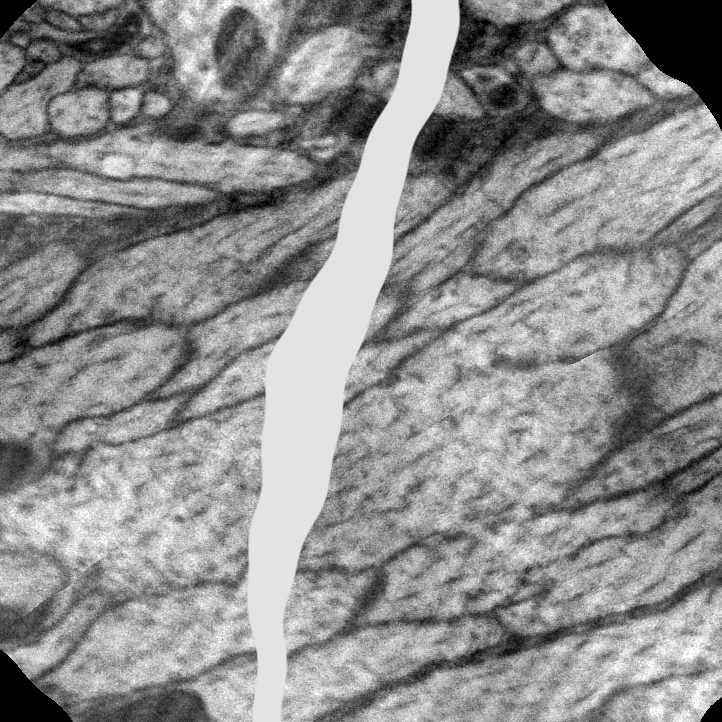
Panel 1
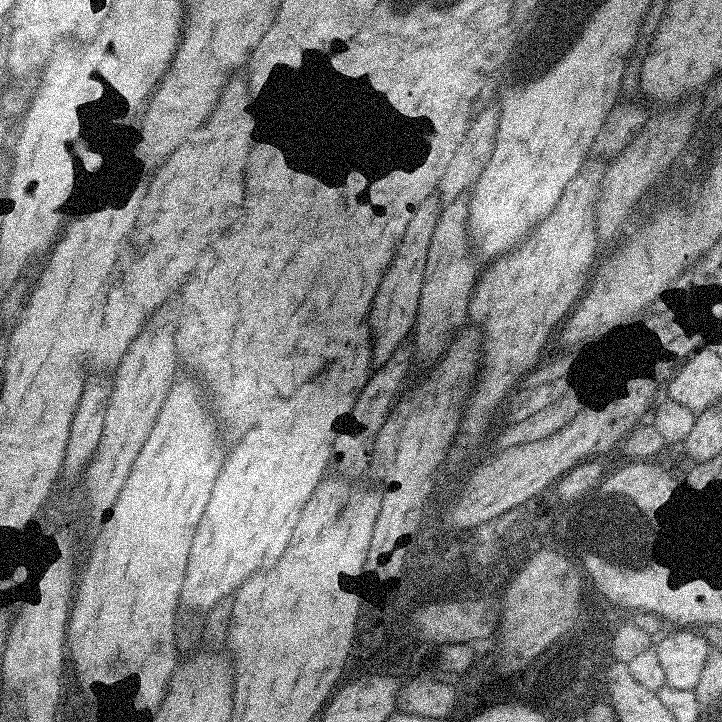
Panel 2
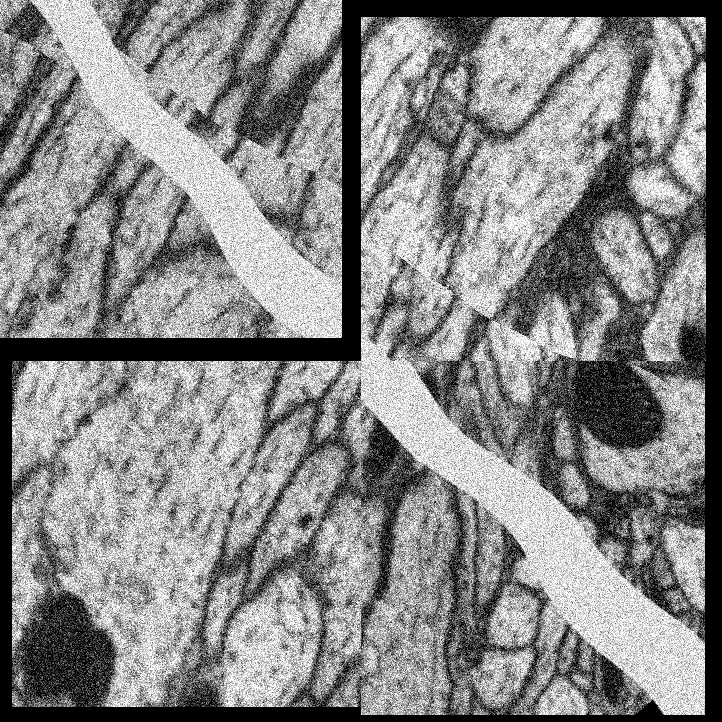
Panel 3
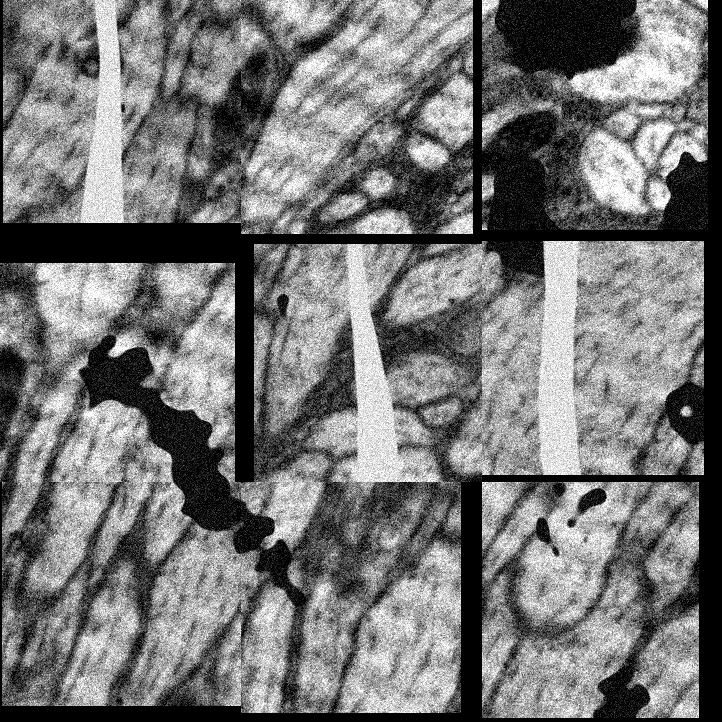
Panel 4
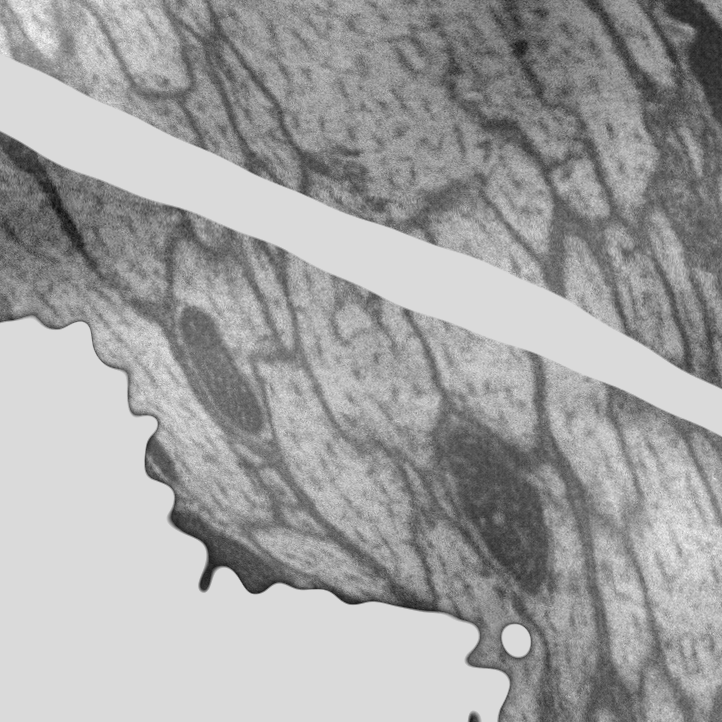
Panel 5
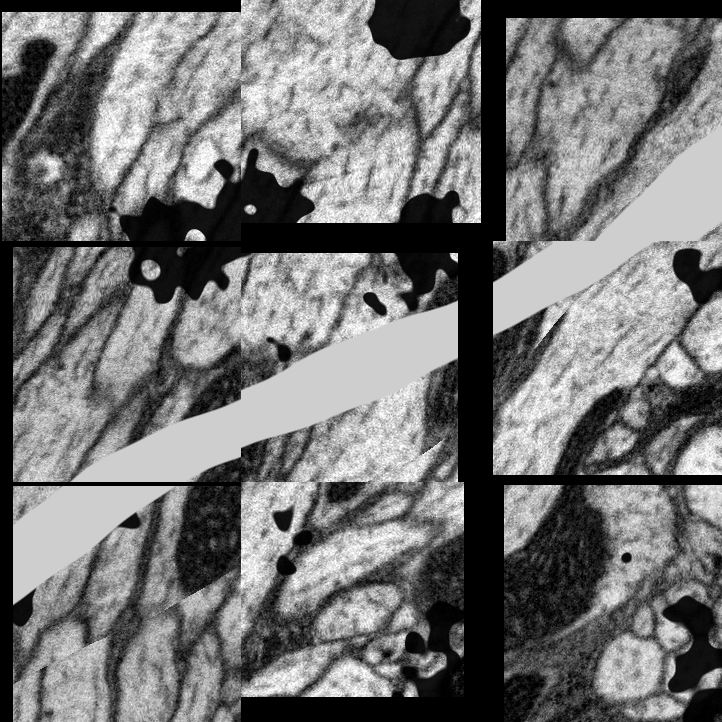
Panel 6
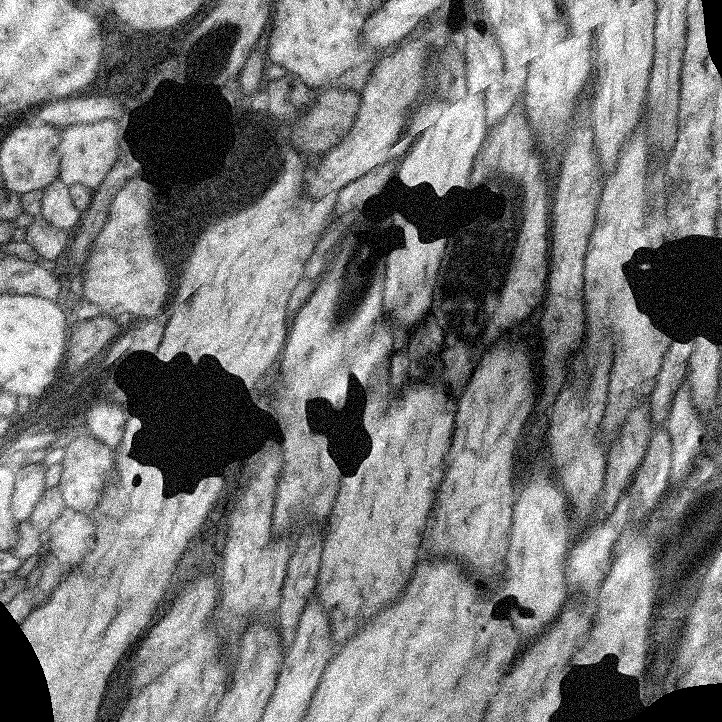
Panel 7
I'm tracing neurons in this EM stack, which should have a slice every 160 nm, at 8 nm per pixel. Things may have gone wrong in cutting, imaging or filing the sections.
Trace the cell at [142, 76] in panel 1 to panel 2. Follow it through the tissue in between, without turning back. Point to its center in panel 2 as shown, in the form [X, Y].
[716, 427]

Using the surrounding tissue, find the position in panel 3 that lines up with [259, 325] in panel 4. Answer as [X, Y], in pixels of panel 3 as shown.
[472, 169]

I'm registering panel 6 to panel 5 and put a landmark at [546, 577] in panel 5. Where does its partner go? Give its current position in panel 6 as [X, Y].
[175, 588]

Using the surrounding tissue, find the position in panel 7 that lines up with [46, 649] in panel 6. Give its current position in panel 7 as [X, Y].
[633, 33]

